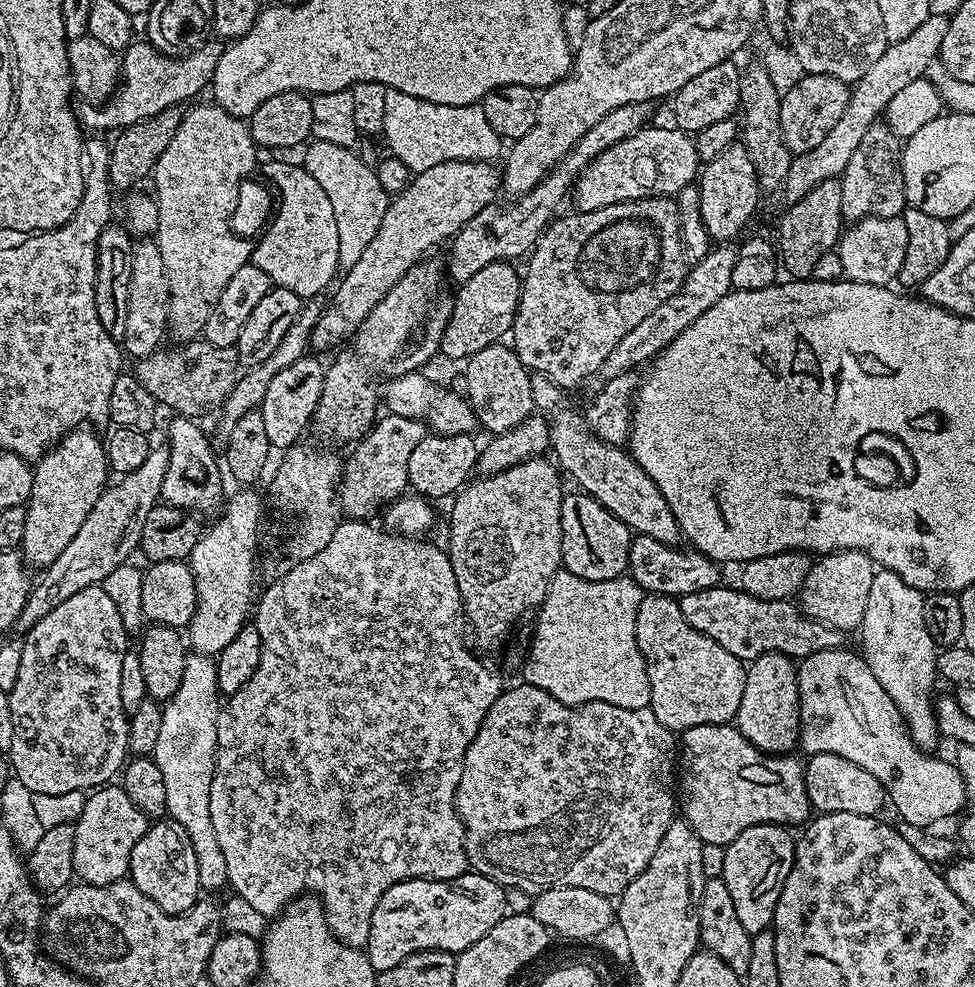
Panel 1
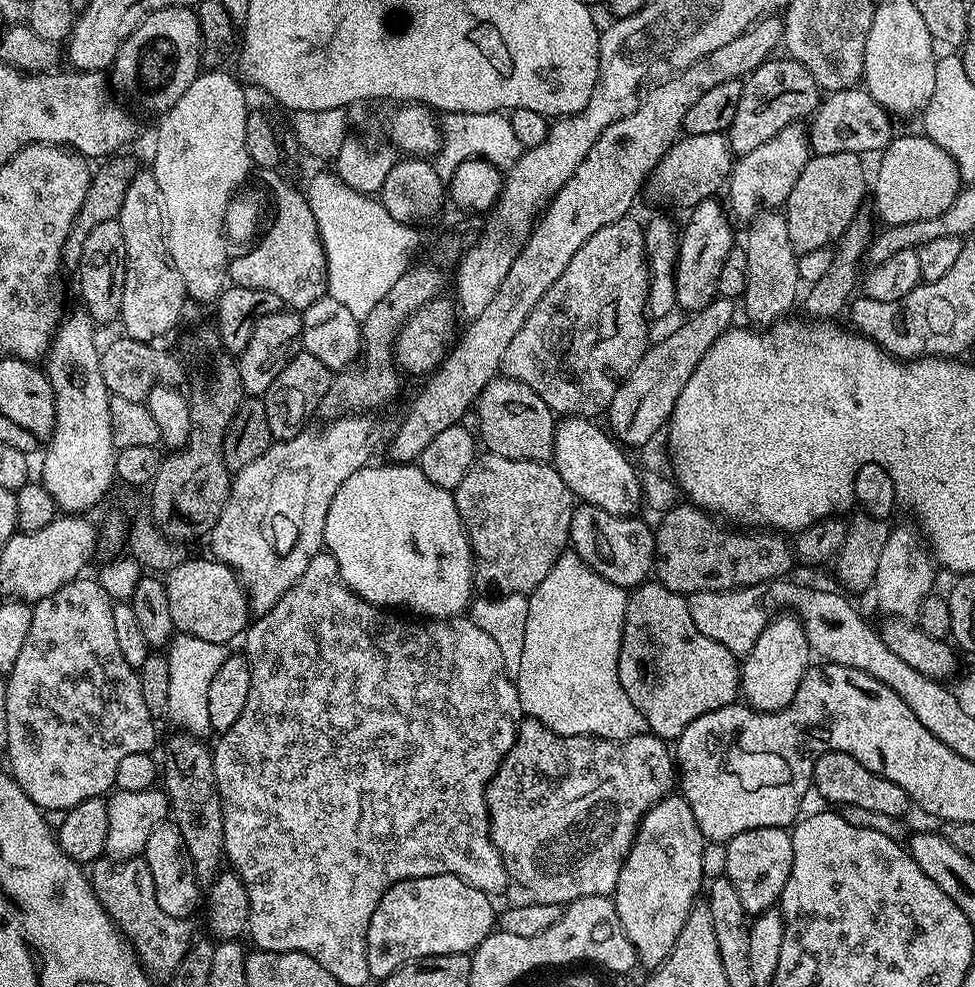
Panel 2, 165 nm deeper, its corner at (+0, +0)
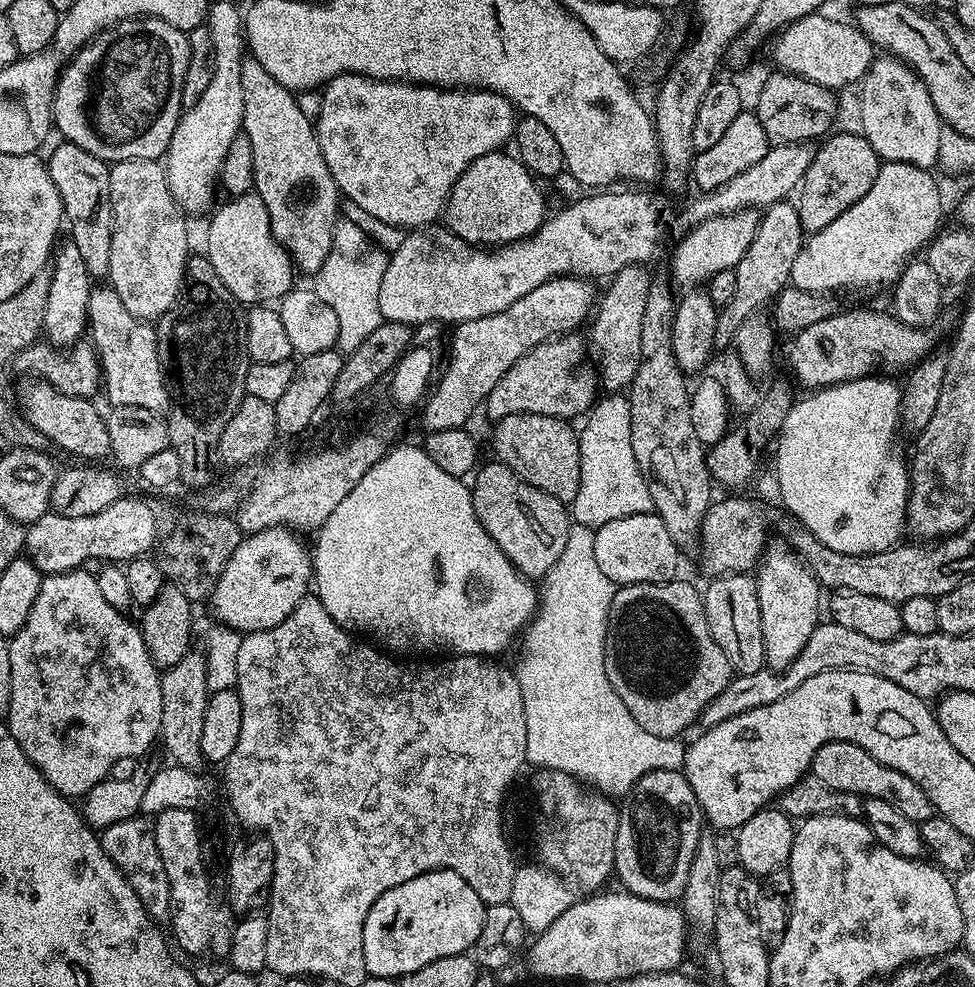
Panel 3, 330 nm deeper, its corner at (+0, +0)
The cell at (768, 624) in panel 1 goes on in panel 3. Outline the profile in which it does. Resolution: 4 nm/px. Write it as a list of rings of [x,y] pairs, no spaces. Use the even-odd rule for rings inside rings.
[[[729,574],[709,579],[708,589],[703,589],[704,613],[714,642],[726,654],[733,673],[745,676],[765,667],[762,642],[762,618],[758,610],[756,582],[748,574]]]

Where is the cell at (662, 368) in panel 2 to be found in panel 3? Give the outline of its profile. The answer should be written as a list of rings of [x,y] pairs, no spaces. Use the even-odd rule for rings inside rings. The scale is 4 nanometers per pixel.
[[[787,199],[779,200],[777,204],[763,209],[756,225],[754,242],[750,242],[746,254],[742,254],[742,258],[735,267],[738,286],[734,290],[734,298],[730,298],[728,305],[719,309],[718,312],[717,349],[727,349],[732,343],[738,326],[742,326],[746,318],[757,315],[763,309],[760,308],[763,304],[765,307],[775,300],[783,288],[789,287],[798,267],[800,248],[805,239],[806,233],[795,203]]]

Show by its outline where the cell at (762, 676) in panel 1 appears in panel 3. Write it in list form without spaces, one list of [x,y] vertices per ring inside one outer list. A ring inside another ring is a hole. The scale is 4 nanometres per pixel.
[[[769,543],[754,572],[758,610],[762,618],[764,662],[773,670],[785,668],[794,662],[822,620],[822,585],[804,563],[800,553],[789,545],[788,548],[784,544]]]

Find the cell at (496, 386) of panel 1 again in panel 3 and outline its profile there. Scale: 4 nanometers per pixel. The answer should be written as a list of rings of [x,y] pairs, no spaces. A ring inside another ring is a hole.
[[[519,412],[495,421],[494,427],[492,448],[499,463],[554,498],[570,502],[576,497],[580,481],[580,438],[569,421],[537,412]]]

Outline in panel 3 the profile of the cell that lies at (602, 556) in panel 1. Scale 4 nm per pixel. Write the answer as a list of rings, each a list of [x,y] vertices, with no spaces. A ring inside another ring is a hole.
[[[655,511],[614,518],[614,522],[606,522],[595,529],[595,534],[594,559],[598,561],[602,574],[606,574],[613,584],[661,584],[677,575],[676,563],[681,553],[670,530],[666,530],[662,518]]]

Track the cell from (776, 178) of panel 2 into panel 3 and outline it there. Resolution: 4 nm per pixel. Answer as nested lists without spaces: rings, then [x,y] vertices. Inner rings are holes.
[[[741,210],[710,218],[704,224],[697,224],[696,227],[685,231],[676,253],[672,256],[671,279],[677,285],[680,283],[684,290],[692,290],[703,285],[714,274],[718,274],[718,270],[735,268],[742,254],[746,254],[750,242],[754,242],[757,223],[758,216],[755,211]]]

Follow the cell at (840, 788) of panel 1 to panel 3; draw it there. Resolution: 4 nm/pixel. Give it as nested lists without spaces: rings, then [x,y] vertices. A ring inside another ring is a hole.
[[[831,740],[823,744],[812,754],[810,772],[830,790],[849,792],[861,798],[882,798],[882,802],[890,802],[894,810],[906,814],[908,820],[928,820],[934,814],[930,798],[926,798],[922,786],[918,786],[914,778],[906,778],[906,774],[886,767],[882,762],[878,762],[878,758],[866,754],[866,750],[862,750],[862,746],[854,742]]]

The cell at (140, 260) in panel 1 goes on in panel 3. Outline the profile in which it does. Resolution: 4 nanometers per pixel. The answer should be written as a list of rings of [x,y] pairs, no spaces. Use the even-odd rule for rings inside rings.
[[[118,160],[109,167],[108,177],[110,178],[110,202],[112,203],[112,237],[110,238],[110,270],[106,277],[107,283],[116,291],[118,298],[122,298],[122,306],[126,306],[126,310],[130,310],[130,314],[134,314],[134,318],[145,322],[159,321],[160,317],[165,316],[176,305],[184,287],[184,274],[190,255],[188,228],[184,225],[183,220],[185,217],[182,215],[180,205],[172,196],[172,191],[168,185],[168,175],[164,173],[164,166],[160,160]]]

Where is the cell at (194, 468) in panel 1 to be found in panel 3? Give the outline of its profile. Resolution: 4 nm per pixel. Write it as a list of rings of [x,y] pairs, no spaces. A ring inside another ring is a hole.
[[[110,286],[93,287],[88,303],[88,328],[92,332],[91,347],[94,349],[102,373],[102,388],[108,391],[109,405],[142,406],[142,410],[150,410],[157,414],[167,413],[170,407],[170,389],[164,367],[160,365],[160,355],[156,349],[156,330],[151,323],[134,318],[126,306],[122,306],[122,298]]]

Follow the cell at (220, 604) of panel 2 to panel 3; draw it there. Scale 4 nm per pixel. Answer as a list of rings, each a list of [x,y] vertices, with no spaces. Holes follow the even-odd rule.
[[[267,528],[241,539],[238,550],[234,550],[230,562],[226,562],[210,597],[212,612],[221,625],[241,634],[265,632],[283,622],[292,613],[294,606],[298,606],[298,602],[309,595],[314,580],[312,552],[309,545],[307,548],[299,539],[303,540],[290,528]]]

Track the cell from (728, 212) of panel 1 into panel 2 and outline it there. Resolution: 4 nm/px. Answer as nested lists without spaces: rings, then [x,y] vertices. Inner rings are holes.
[[[716,198],[703,200],[691,209],[687,213],[688,221],[685,222],[684,228],[682,224],[682,231],[678,236],[678,247],[676,249],[676,308],[680,310],[685,308],[685,313],[688,314],[702,310],[712,300],[717,299],[718,274],[722,274],[722,266],[726,263],[726,254],[730,254],[730,250],[734,246],[734,240],[732,240],[733,221],[730,219],[725,205],[721,201],[719,204],[718,201],[719,199]]]

